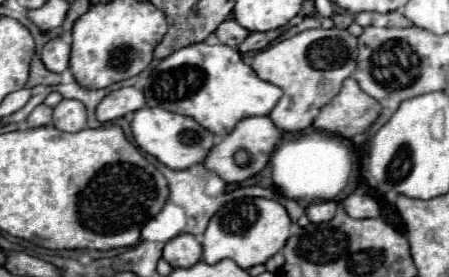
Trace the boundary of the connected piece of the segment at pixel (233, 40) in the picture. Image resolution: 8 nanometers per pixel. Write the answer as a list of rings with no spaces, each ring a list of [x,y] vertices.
[[[233,19],[223,21],[215,31],[215,39],[229,47],[239,47],[239,43],[243,43],[243,39],[247,39],[247,35],[249,35],[249,31]]]

